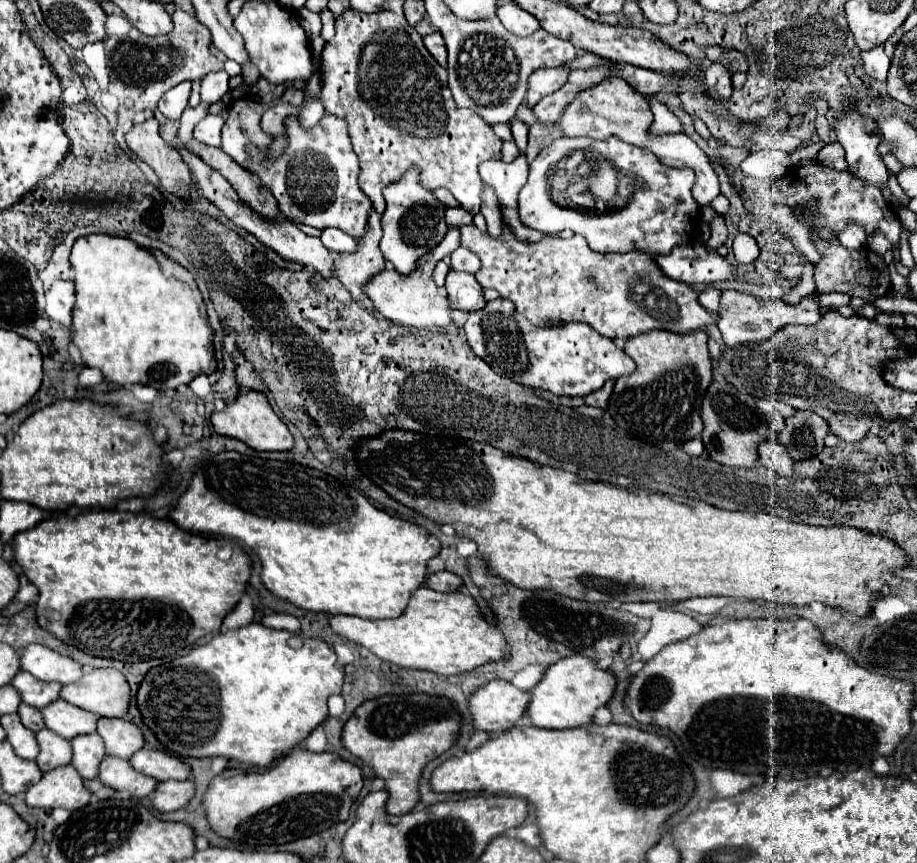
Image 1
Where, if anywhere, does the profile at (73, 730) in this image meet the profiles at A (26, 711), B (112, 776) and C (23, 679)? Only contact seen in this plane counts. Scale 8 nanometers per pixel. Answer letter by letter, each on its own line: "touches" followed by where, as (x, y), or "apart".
A: touches (43, 717)
B: apart
C: touches (50, 703)

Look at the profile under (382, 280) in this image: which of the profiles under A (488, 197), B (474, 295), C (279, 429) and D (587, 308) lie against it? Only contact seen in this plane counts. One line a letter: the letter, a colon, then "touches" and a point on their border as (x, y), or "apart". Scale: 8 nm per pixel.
A: apart
B: touches (448, 300)
C: apart
D: touches (460, 236)

